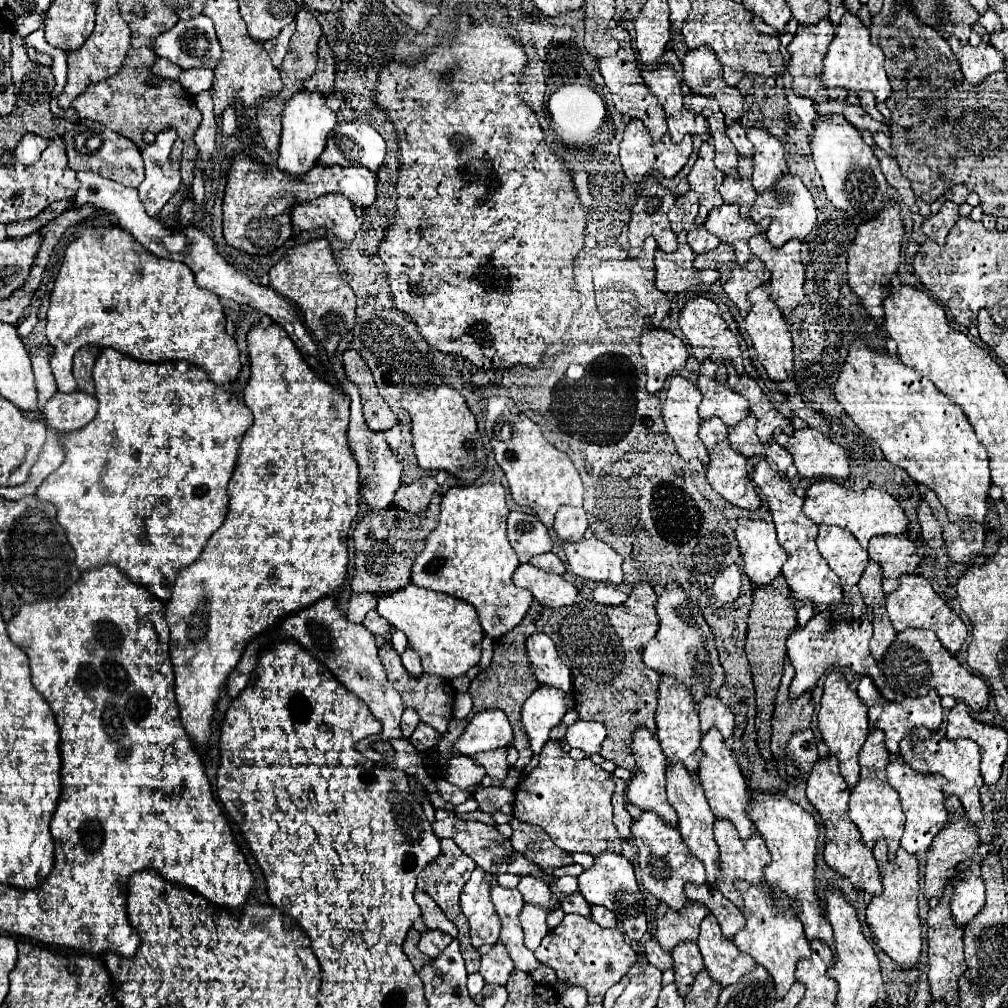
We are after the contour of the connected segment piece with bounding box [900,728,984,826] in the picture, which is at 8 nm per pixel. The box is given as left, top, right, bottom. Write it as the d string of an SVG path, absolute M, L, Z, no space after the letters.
M916 728L912 736L906 736L900 740L902 758L906 764L910 764L916 772L922 774L942 774L948 778L948 784L944 786L946 796L960 798L968 822L972 826L980 826L984 820L984 810L980 804L980 792L976 786L976 778L980 776L980 748L972 740L948 740L948 738L936 738L934 732L926 732L926 728Z

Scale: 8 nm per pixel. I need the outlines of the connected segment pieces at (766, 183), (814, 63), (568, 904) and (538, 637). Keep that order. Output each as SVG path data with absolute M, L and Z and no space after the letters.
M752 128L748 132L748 140L754 146L752 184L756 192L764 192L772 184L776 184L778 178L784 174L786 168L784 148L772 134L762 132L760 128Z
M828 18L820 20L818 24L810 24L810 26L800 26L794 40L788 44L788 52L790 52L790 62L788 62L788 74L792 76L792 90L798 96L804 98L812 98L816 104L826 102L826 100L842 100L848 102L848 90L844 88L820 88L820 68L822 68L822 58L824 52L828 50L830 42L834 36L834 26L830 24Z
M576 892L574 898L564 898L560 906L566 914L580 914L580 916L586 916L586 918L590 916L590 906L584 900L584 896L580 896L580 892Z
M532 634L526 640L530 666L534 676L540 684L552 684L556 688L564 688L566 692L572 690L572 678L568 666L558 658L554 642L546 634Z

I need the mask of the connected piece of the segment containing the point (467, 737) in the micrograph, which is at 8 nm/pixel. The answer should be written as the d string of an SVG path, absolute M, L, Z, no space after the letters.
M484 710L472 718L470 726L456 740L454 752L474 756L478 752L510 744L512 744L512 726L508 722L508 716L500 710Z

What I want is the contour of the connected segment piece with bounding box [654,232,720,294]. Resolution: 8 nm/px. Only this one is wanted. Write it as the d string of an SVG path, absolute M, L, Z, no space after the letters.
M678 234L678 250L672 254L666 254L662 250L656 250L654 264L656 264L656 288L664 294L680 294L690 290L692 286L708 283L709 275L712 282L720 278L720 274L714 269L696 270L692 266L696 254L686 242L686 234Z

